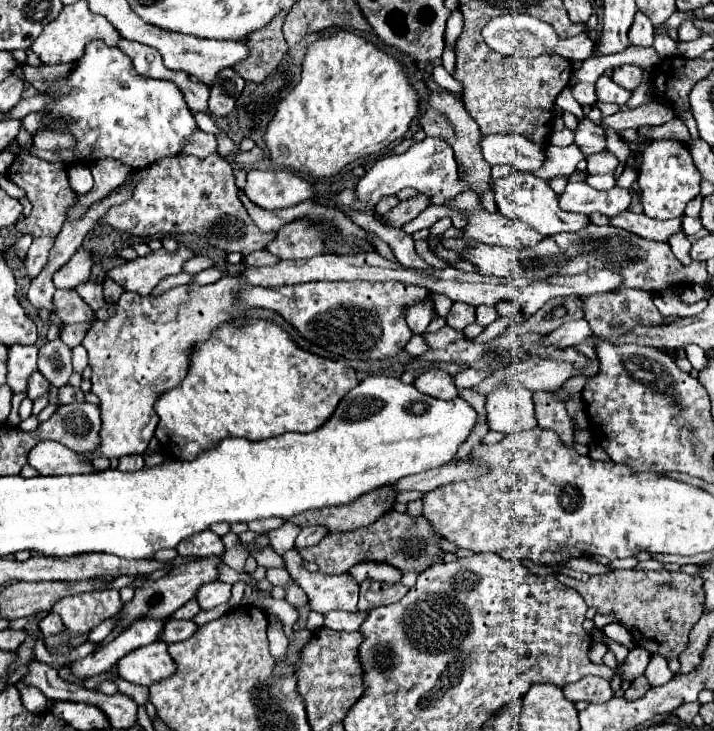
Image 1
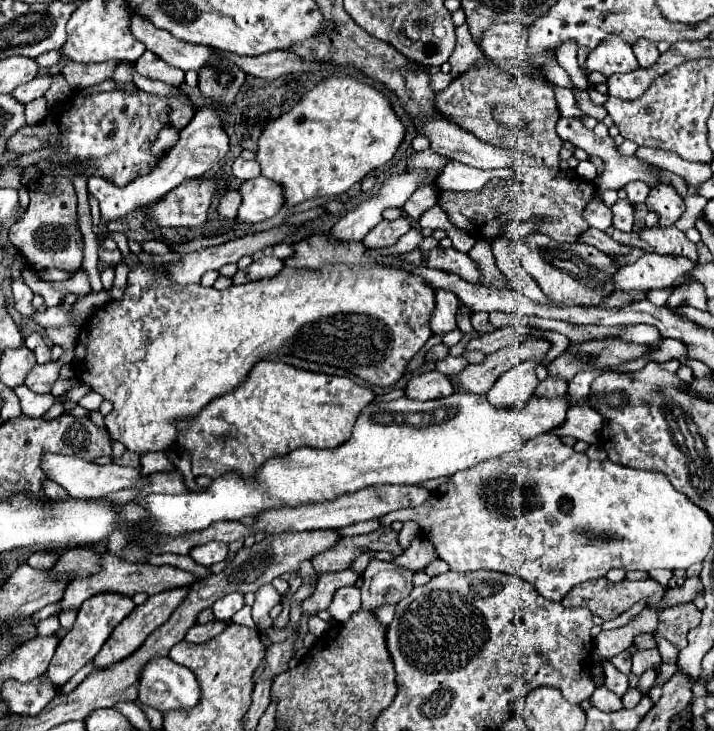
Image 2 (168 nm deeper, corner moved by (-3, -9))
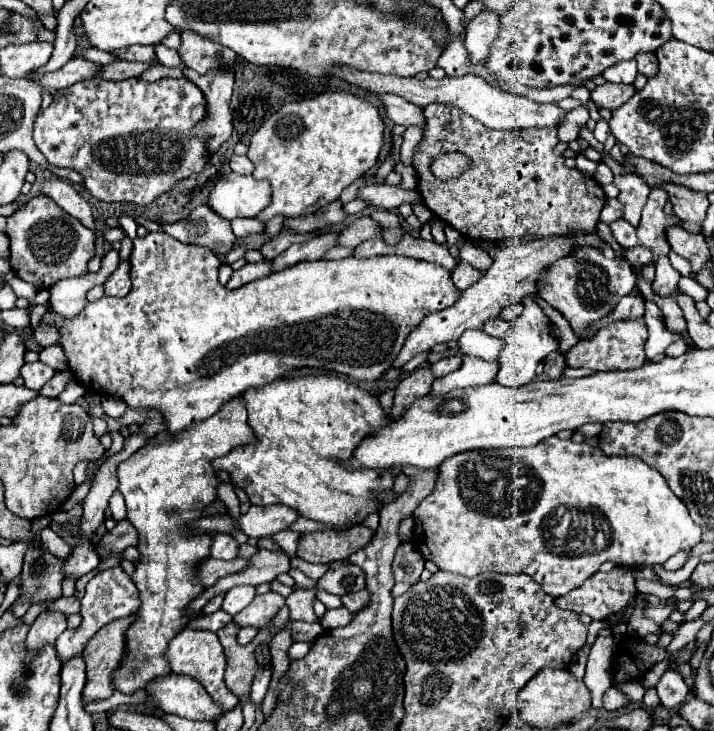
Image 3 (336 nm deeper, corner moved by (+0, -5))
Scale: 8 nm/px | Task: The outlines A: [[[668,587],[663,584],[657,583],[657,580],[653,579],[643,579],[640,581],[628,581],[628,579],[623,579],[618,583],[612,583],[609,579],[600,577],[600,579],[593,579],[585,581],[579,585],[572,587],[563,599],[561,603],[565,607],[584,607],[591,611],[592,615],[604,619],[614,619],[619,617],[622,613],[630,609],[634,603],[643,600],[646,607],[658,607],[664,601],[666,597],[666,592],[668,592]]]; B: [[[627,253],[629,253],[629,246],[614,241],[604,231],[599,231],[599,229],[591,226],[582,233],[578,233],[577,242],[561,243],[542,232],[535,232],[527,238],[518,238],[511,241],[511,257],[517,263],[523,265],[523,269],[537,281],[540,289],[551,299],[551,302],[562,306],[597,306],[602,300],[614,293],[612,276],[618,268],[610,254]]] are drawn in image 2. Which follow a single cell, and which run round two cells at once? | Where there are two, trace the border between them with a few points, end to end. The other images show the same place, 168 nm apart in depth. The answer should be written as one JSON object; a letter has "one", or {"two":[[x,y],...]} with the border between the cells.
{"A":"one","B":{"two":[[577,242],[590,244],[609,254]]}}

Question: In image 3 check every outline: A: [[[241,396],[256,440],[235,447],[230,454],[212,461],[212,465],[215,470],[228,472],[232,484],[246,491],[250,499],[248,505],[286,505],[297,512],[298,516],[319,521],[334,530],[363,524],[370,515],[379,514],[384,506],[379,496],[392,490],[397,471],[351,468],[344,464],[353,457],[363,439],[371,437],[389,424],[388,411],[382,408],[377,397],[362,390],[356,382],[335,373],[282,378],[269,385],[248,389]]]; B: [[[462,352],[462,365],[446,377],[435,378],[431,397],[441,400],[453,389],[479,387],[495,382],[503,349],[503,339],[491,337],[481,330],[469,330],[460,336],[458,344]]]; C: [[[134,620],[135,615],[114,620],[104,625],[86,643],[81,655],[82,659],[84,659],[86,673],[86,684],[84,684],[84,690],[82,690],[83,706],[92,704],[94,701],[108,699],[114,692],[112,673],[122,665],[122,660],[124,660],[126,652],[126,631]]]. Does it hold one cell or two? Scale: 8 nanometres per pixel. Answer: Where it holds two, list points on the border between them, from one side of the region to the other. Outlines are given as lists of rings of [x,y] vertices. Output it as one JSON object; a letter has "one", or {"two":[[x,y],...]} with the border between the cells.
{"A":"one","B":{"two":[[462,355],[467,354],[478,356],[485,360],[497,361]]},"C":"one"}

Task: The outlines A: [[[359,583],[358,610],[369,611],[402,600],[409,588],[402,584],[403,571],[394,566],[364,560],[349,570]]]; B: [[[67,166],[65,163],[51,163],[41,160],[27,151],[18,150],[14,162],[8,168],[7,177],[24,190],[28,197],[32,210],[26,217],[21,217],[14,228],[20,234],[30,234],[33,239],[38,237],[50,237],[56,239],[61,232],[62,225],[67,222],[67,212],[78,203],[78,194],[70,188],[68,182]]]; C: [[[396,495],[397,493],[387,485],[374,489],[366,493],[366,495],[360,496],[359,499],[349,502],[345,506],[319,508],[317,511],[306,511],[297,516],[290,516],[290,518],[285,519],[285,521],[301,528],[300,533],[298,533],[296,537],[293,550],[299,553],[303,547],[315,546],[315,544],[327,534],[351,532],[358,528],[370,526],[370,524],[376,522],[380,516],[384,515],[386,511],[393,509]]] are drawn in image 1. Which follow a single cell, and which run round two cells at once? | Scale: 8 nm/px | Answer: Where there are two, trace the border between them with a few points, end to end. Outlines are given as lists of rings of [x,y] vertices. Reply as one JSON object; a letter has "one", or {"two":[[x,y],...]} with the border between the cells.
{"A":{"two":[[401,581],[389,583],[367,578],[359,583]]},"B":"one","C":{"two":[[301,528],[307,525],[321,525],[327,533]]}}

